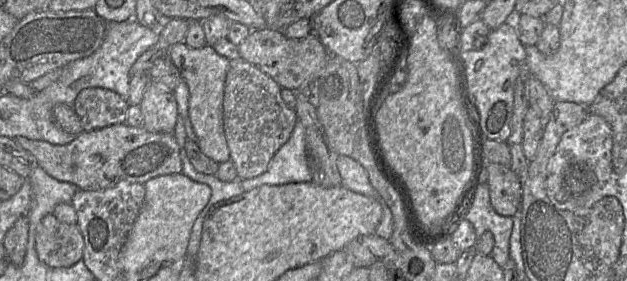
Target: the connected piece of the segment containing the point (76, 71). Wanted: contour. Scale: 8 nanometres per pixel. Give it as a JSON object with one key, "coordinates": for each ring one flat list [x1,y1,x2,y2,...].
{"coordinates":[[135,19,122,22,107,23,106,34,100,47,91,55,72,61,62,68,58,81,47,88,36,91,31,105,40,117,50,118,53,108,58,104,73,107,79,92,85,88,100,87,112,90,125,101,129,96,129,71,137,58,146,50,153,47,159,39,159,29,151,29,139,24]]}

